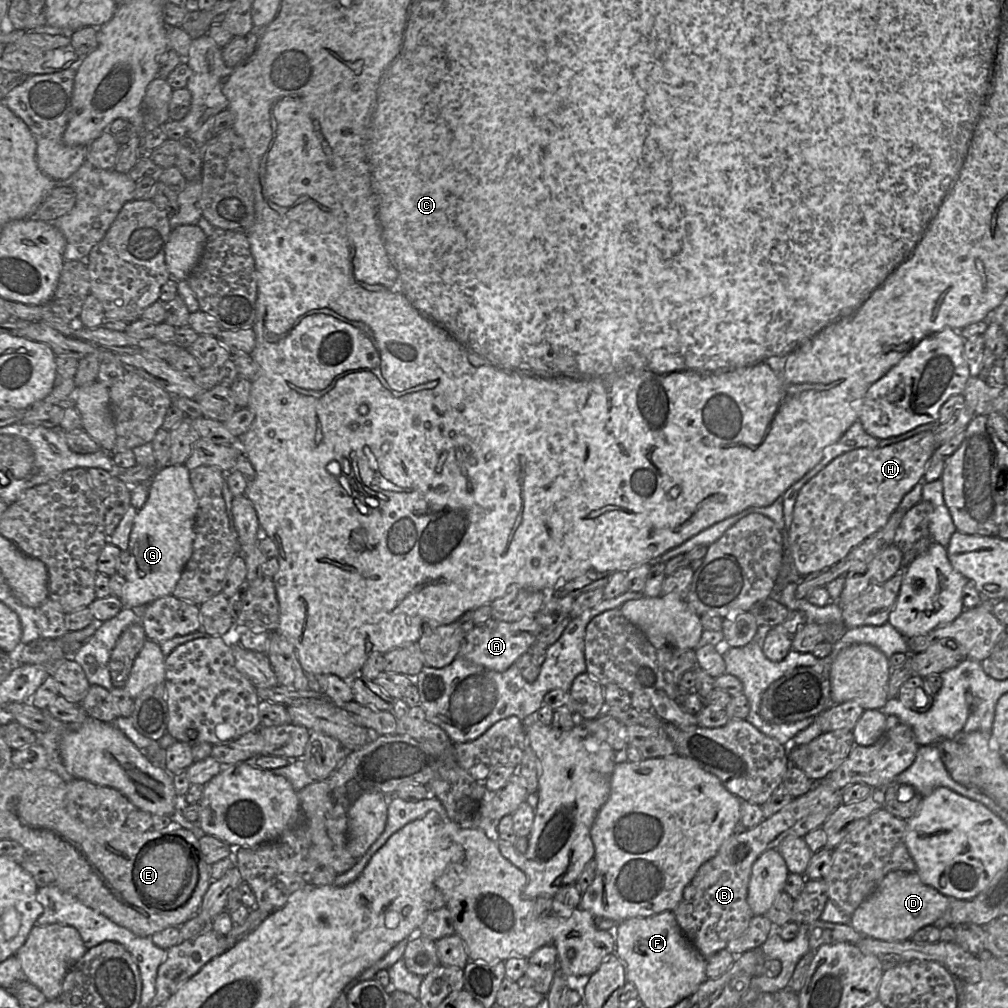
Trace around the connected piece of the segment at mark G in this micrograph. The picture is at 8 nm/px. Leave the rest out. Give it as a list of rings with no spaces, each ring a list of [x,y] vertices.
[[[184,464],[157,469],[149,482],[149,496],[138,510],[130,533],[129,562],[123,594],[124,608],[148,605],[172,595],[181,573],[192,555],[197,498]]]

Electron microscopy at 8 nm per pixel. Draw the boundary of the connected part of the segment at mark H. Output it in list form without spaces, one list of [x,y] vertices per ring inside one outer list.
[[[931,430],[898,443],[858,448],[832,460],[799,491],[788,529],[794,564],[801,576],[827,568],[883,528],[903,497],[923,481],[936,449]]]

